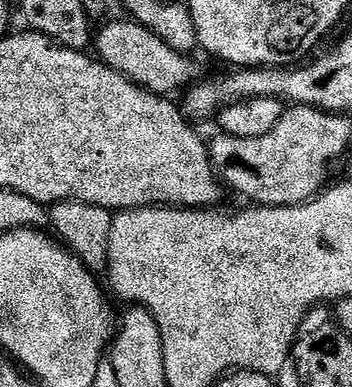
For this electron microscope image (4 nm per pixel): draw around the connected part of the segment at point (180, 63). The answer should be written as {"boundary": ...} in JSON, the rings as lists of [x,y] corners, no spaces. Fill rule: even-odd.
{"boundary":[[[133,19],[126,21],[112,21],[109,25],[99,26],[94,37],[94,49],[99,60],[118,71],[124,77],[151,93],[172,95],[175,89],[184,91],[197,80],[196,65],[191,56],[179,53],[162,39]],[[100,52],[100,53],[99,53]]]}

